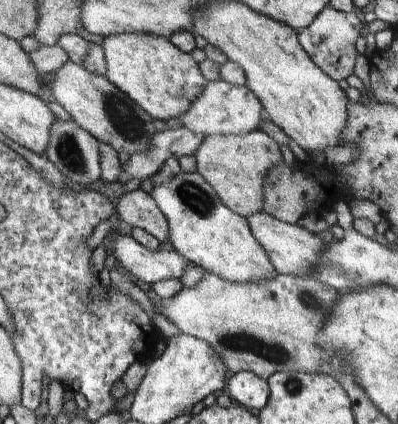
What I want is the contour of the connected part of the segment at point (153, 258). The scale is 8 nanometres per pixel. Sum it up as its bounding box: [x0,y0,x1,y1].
[109,235,187,284]

